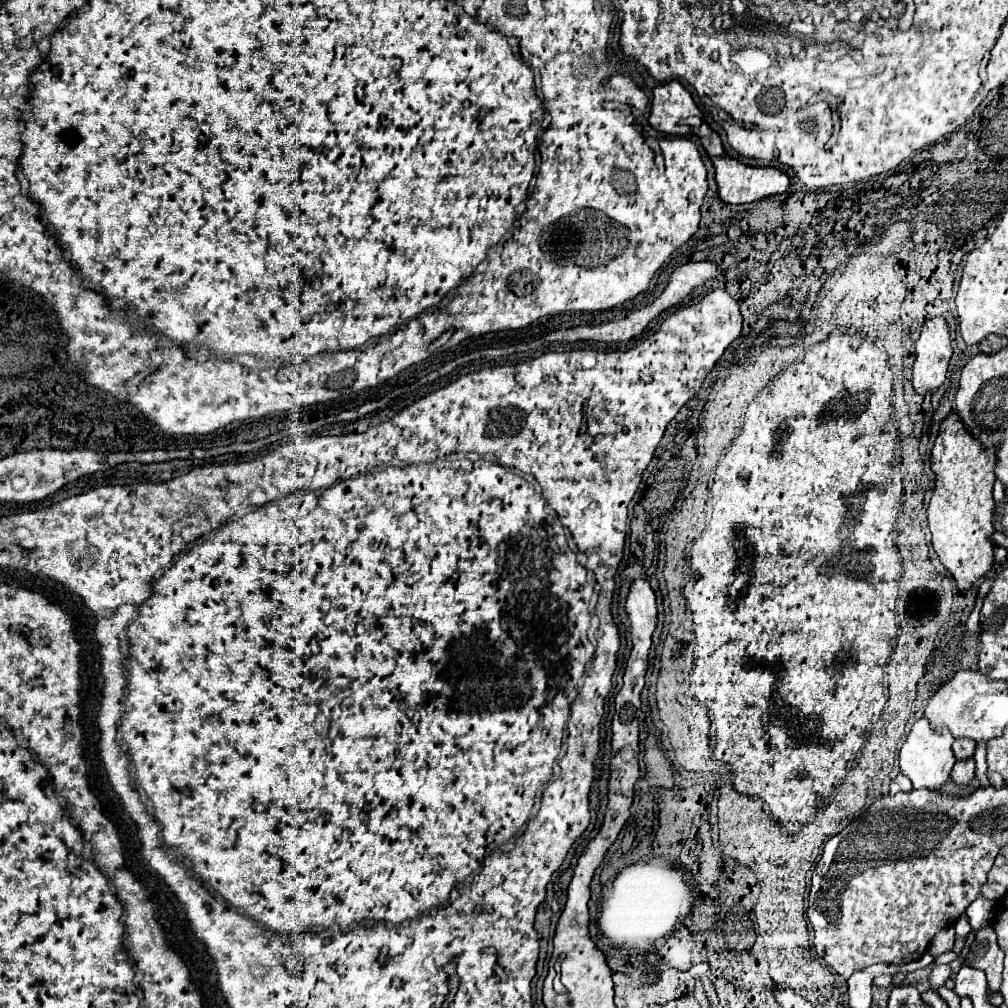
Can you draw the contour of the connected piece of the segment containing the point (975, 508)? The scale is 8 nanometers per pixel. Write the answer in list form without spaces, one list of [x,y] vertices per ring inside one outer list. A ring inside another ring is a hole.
[[[950,415],[942,423],[932,449],[936,487],[928,505],[928,527],[932,531],[932,547],[940,563],[952,573],[958,589],[962,591],[978,583],[982,575],[988,575],[994,565],[994,465],[994,453],[988,453],[988,449],[974,441],[956,415]]]

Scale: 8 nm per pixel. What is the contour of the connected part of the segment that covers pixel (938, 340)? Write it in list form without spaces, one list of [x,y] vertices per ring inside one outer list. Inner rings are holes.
[[[942,317],[928,319],[916,341],[916,361],[912,365],[912,383],[916,393],[926,395],[944,385],[952,359],[952,339],[948,323]]]

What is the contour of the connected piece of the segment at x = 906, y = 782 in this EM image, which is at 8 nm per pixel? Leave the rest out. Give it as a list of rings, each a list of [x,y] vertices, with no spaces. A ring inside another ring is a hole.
[[[898,773],[898,777],[890,783],[890,793],[896,795],[896,793],[908,793],[912,791],[912,783],[908,777],[904,777],[902,773]]]

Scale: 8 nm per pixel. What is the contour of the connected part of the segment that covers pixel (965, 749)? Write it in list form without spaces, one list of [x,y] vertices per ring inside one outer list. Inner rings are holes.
[[[956,739],[952,745],[952,751],[954,751],[956,759],[970,759],[970,757],[974,757],[974,747],[976,747],[976,743],[970,739]]]

